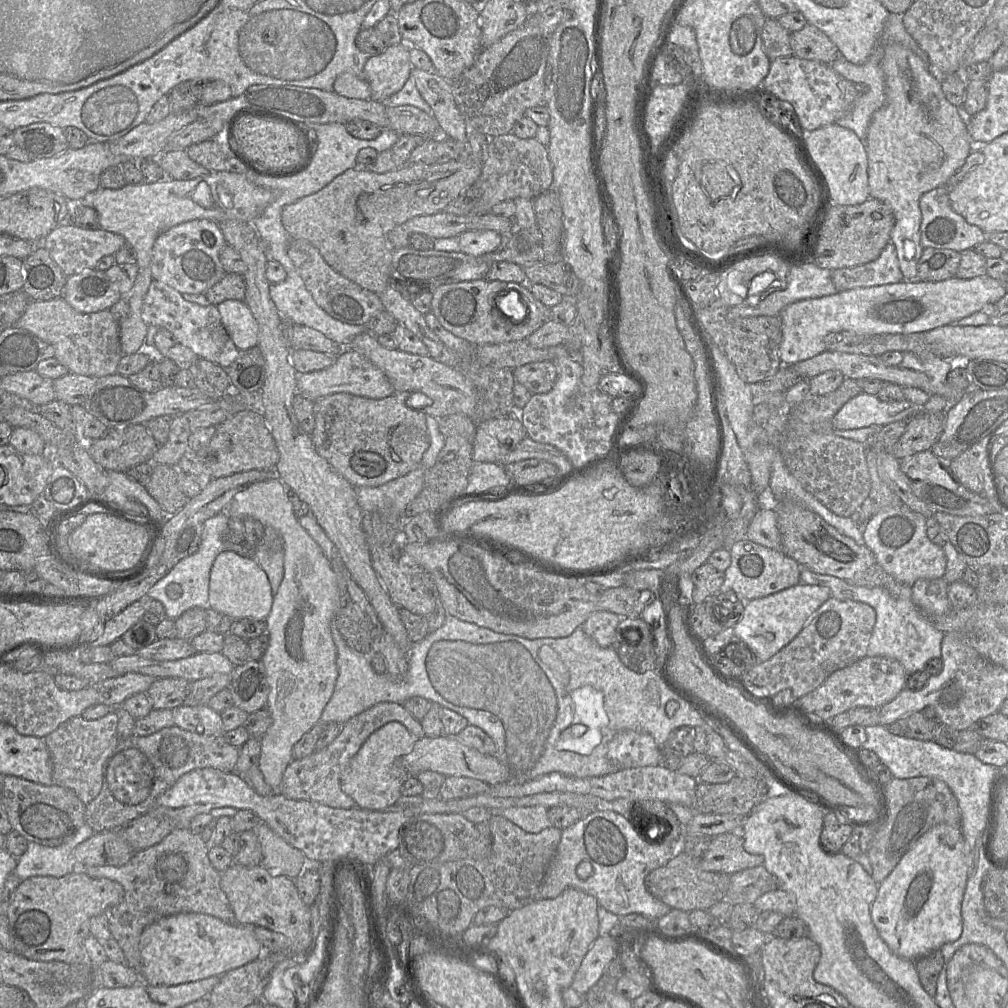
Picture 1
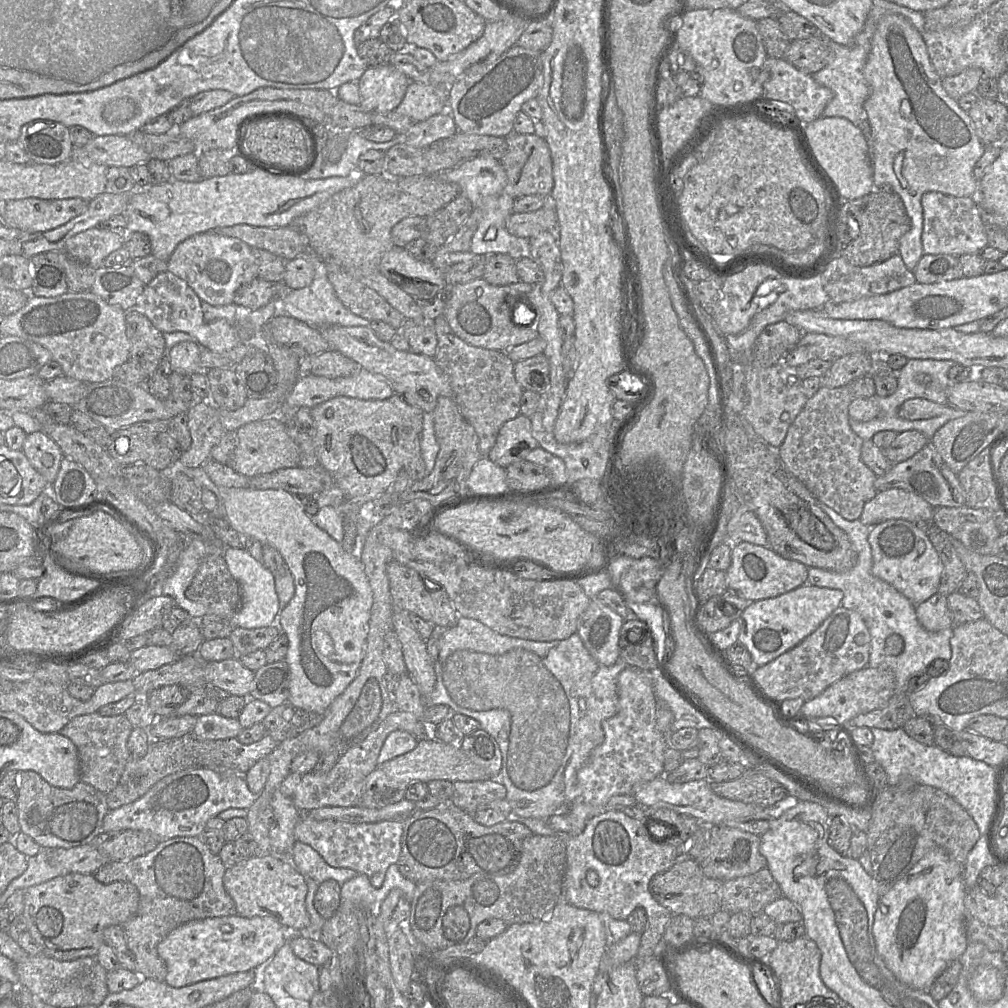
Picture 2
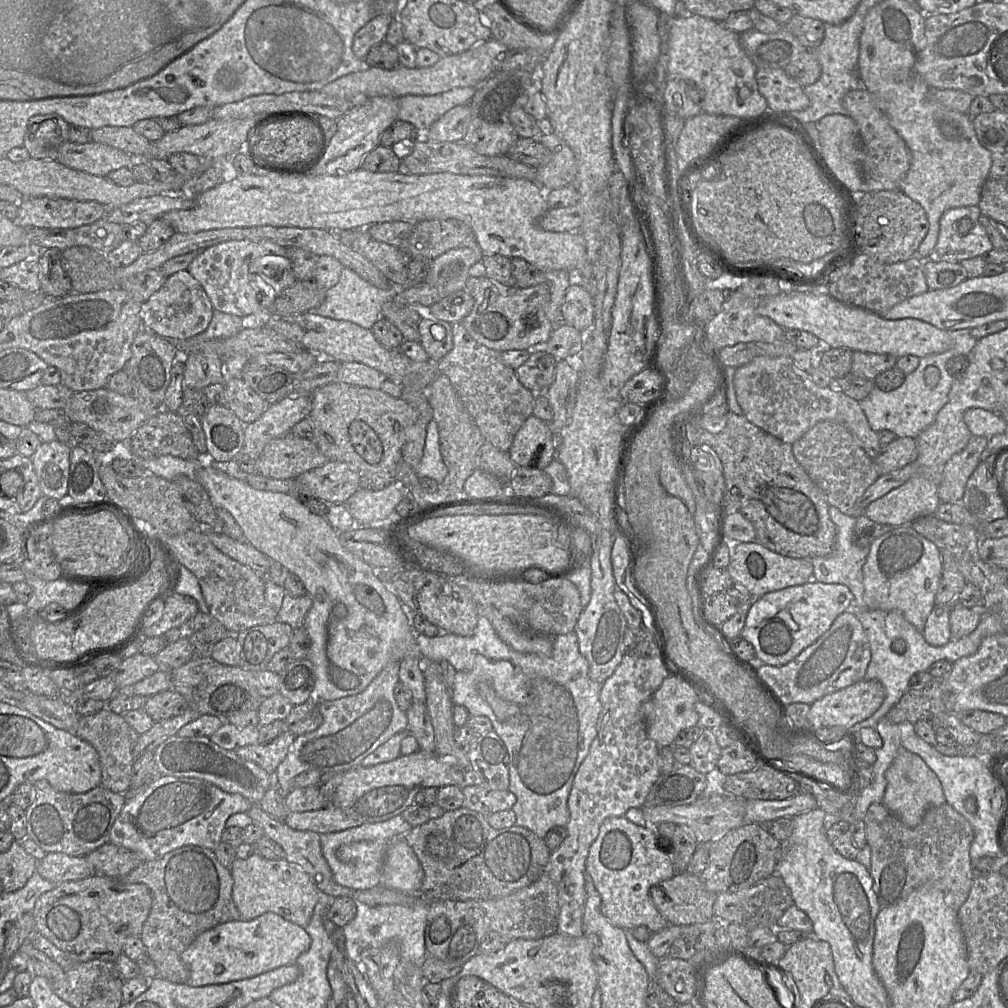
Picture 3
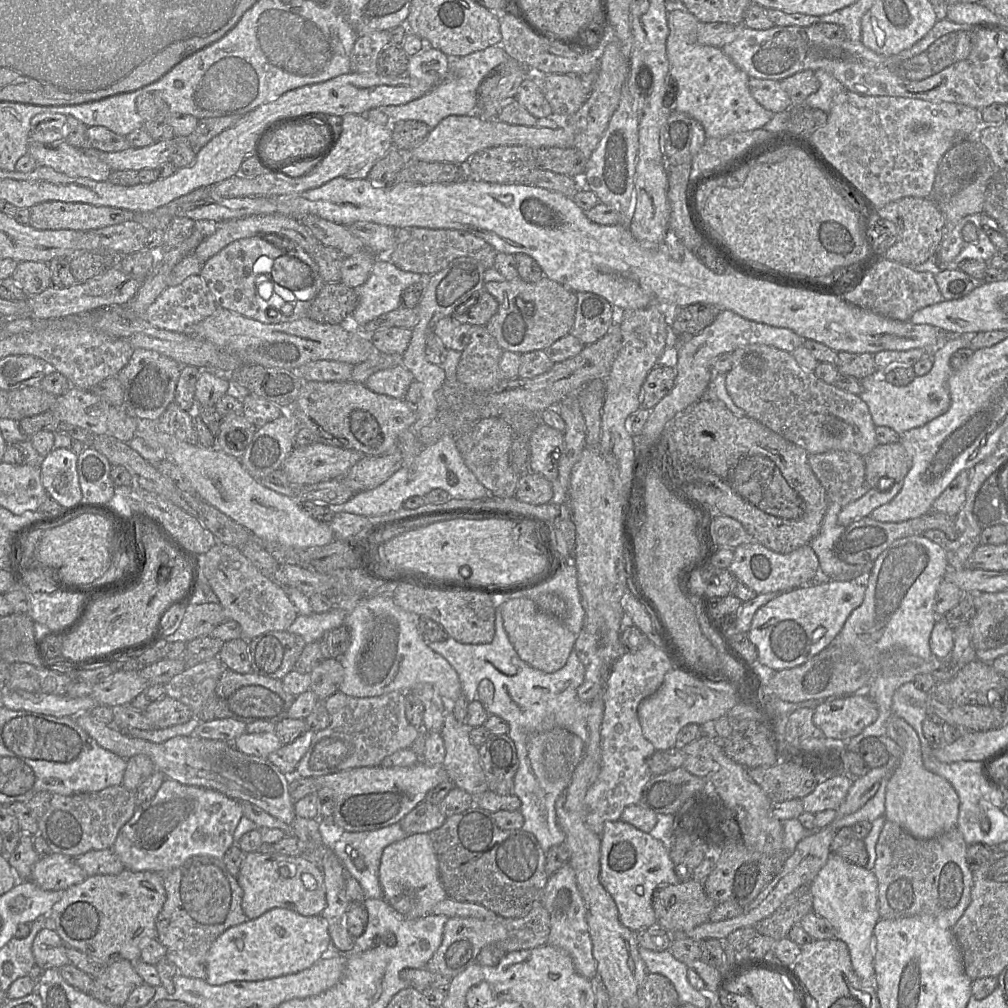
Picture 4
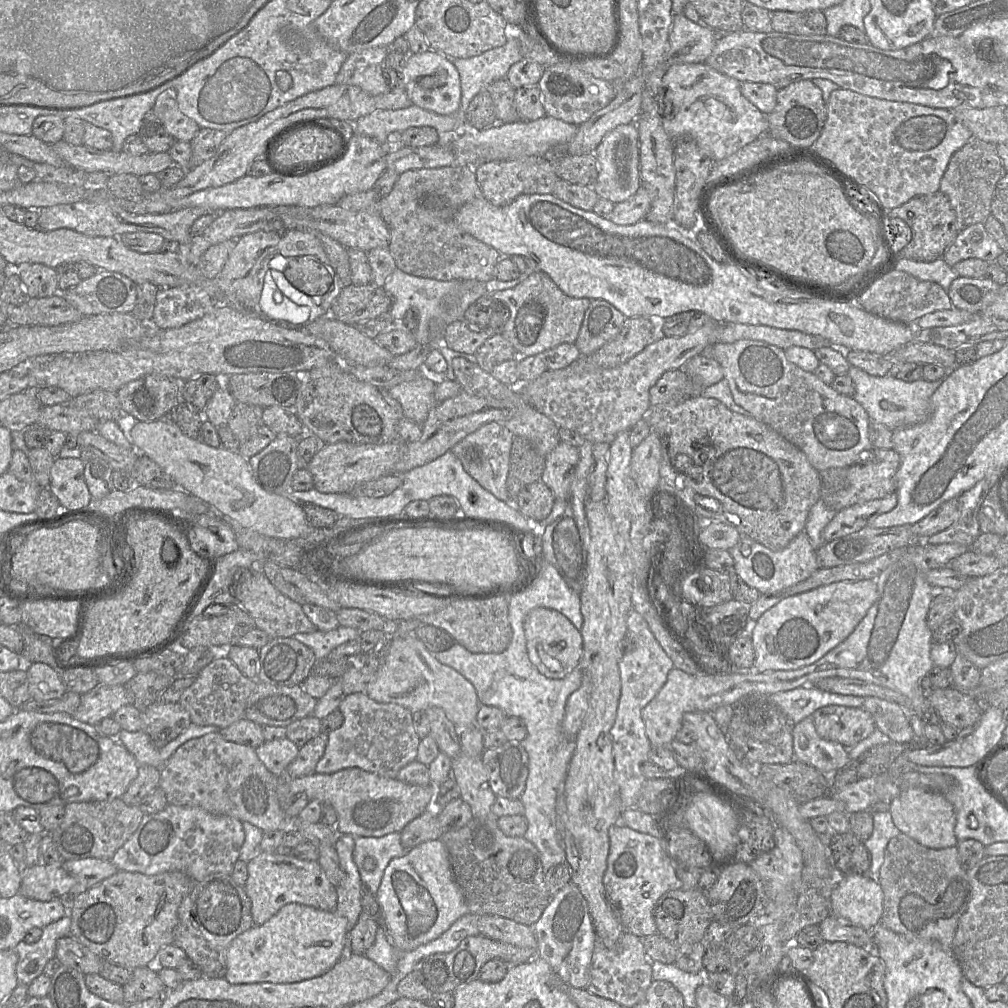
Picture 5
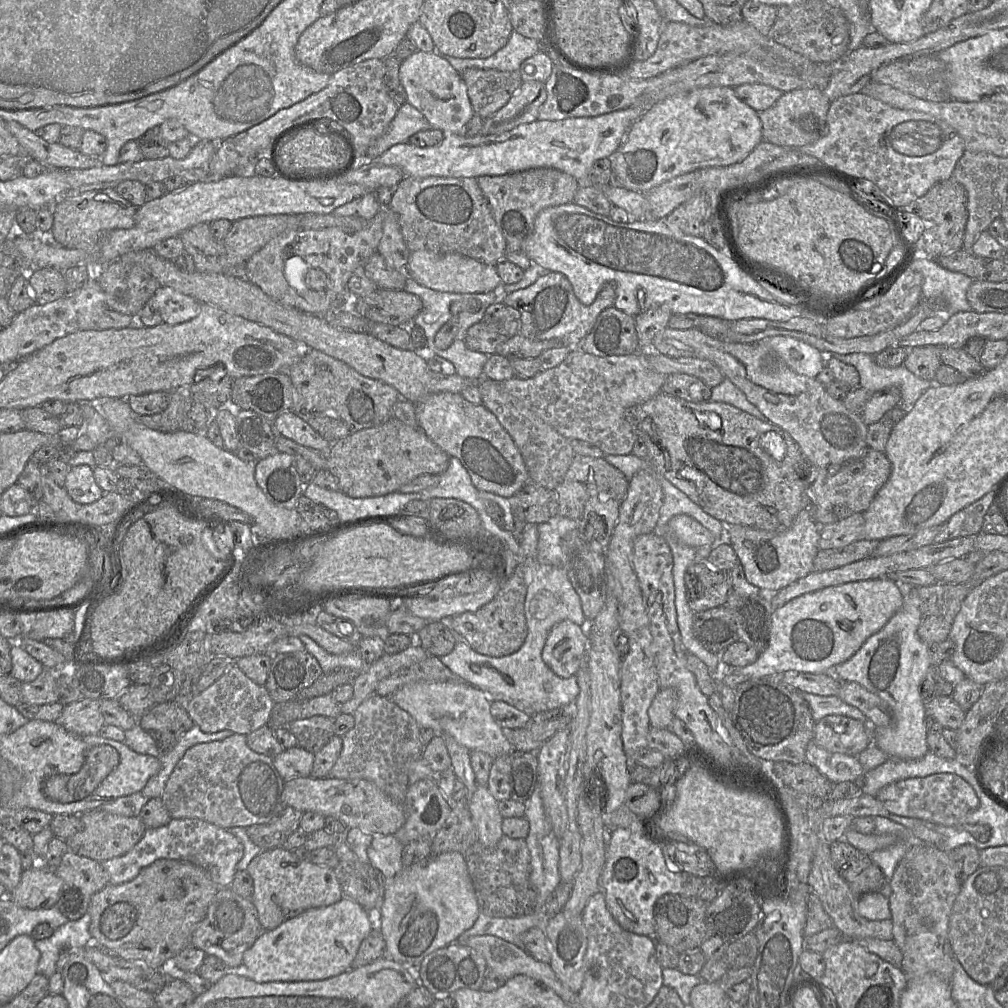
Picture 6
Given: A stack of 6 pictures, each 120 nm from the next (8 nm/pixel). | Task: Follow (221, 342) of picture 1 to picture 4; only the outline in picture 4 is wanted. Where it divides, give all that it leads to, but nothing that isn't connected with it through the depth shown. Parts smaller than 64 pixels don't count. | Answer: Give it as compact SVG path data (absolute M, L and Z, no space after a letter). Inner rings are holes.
M191 275L176 286L168 286L144 313L145 319L154 327L176 333L190 330L211 316L217 309L215 299L199 275Z

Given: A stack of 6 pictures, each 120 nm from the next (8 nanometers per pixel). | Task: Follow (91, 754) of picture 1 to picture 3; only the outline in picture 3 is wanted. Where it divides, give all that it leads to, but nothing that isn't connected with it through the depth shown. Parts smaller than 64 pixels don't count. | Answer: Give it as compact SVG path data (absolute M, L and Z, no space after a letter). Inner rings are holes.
M107 707L95 714L83 715L75 734L89 742L99 755L100 785L115 793L126 793L130 789L134 765L133 749L138 742L139 734L127 723L124 716Z

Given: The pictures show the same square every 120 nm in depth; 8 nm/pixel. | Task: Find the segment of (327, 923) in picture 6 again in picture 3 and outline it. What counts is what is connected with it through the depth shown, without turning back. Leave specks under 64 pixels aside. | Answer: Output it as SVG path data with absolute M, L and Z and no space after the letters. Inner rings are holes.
M273 912L264 913L253 920L228 921L201 933L181 954L182 961L190 970L186 984L198 987L251 978L281 966L295 964L297 958L307 951L310 945L311 938L303 927Z

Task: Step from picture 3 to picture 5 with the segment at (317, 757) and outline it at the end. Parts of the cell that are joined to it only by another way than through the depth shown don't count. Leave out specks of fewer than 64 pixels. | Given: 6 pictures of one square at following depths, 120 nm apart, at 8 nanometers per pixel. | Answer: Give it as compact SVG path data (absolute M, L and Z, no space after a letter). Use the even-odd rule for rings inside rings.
M352 693L343 698L338 711L343 714L344 722L340 728L328 733L325 753L316 765L316 773L331 774L357 767L384 777L397 778L403 767L416 760L421 739L414 729L410 710L394 703L379 703L365 693Z

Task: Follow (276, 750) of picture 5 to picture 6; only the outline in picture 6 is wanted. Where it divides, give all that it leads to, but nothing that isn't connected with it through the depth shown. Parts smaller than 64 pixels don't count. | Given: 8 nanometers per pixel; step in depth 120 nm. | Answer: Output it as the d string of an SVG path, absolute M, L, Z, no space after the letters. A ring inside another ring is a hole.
M296 746L285 749L272 758L273 764L284 781L293 778L310 777L313 768L314 754Z

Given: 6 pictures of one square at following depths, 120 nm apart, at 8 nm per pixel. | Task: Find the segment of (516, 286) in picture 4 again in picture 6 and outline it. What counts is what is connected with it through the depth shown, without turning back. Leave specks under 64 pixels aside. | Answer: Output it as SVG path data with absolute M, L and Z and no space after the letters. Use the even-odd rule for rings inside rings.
M549 272L525 289L506 293L501 301L520 312L520 334L533 340L559 340L566 346L578 347L593 328L599 314L614 307L615 292L601 291L596 300L585 305L576 297L568 278L562 273Z

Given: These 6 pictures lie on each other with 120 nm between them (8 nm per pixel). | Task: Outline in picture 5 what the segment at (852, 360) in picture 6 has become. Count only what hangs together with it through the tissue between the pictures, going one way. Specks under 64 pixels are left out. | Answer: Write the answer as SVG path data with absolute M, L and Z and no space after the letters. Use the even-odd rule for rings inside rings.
M850 365L848 375L855 387L853 398L863 406L870 420L884 424L891 430L925 422L931 414L931 396L943 381L943 379L936 381L920 379L906 382L889 374L872 376L852 365Z

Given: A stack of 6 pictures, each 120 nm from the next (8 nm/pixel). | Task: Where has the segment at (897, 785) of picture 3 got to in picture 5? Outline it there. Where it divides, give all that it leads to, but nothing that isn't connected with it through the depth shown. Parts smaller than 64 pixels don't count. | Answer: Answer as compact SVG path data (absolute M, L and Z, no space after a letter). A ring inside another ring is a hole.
M867 696L863 708L872 715L876 726L893 742L909 743L915 740L916 736L907 712L898 703ZM909 787L890 802L892 819L896 827L918 843L933 849L957 846L956 815L953 804L945 794L923 787Z

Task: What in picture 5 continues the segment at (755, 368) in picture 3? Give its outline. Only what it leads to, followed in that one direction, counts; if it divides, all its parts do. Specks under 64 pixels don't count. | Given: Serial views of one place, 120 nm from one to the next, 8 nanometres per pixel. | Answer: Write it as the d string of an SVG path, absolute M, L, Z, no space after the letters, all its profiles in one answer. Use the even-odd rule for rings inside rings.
M738 340L728 344L716 343L701 354L708 354L722 366L735 403L803 451L818 472L849 467L873 448L869 437L871 420L866 410L853 396L838 393L813 372L804 371L790 362L784 351L763 341Z

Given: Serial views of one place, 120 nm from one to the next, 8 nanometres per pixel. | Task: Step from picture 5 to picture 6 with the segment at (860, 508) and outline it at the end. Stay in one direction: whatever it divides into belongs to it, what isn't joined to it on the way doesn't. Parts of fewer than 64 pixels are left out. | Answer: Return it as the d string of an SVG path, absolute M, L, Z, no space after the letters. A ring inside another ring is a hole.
M854 513L836 523L820 526L819 550L843 548L866 538L863 513Z

